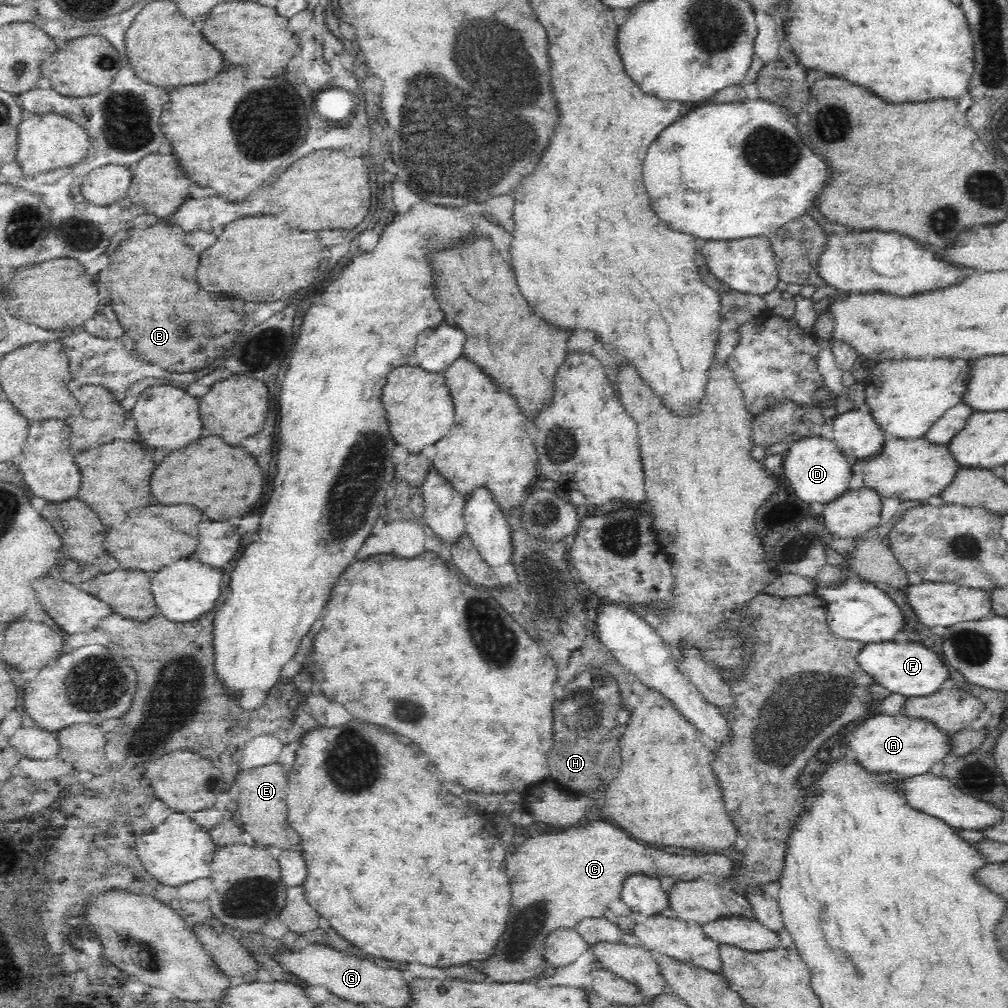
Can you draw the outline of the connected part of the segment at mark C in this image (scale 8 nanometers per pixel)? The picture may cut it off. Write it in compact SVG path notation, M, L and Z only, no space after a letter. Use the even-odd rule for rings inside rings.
M590 820L583 826L567 827L561 833L539 834L526 839L518 849L506 857L508 860L508 878L510 878L511 906L510 922L506 927L506 934L502 938L502 946L496 948L496 956L492 956L486 962L474 962L472 966L485 972L491 982L524 982L530 981L532 976L540 973L542 966L528 968L526 964L518 964L518 958L522 962L532 958L544 958L546 936L556 928L576 927L583 919L605 917L608 905L612 900L621 899L624 882L634 876L642 874L657 880L672 878L678 880L702 879L700 874L714 874L714 880L721 882L732 874L734 863L722 852L708 852L708 854L692 854L692 856L680 856L680 854L668 854L658 848L648 848L636 840L632 840L626 832L614 828L609 820L594 822Z

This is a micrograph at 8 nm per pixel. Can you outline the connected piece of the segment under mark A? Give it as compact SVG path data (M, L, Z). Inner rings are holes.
M876 715L849 731L840 741L846 750L855 752L855 759L870 772L892 772L899 777L930 773L932 766L952 754L950 733L928 720L902 715Z

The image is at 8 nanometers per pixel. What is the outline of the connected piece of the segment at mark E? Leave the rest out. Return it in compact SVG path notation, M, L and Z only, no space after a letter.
M276 762L248 770L234 772L234 781L238 786L237 809L240 812L242 827L249 832L258 847L279 847L288 850L300 842L298 832L288 826L287 794L289 791L289 771L283 764Z

